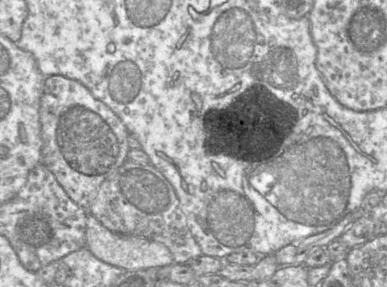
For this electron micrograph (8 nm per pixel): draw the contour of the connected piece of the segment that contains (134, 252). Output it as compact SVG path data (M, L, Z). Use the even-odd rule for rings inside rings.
M87 212L86 247L98 259L125 270L161 268L174 263L170 250L162 243L144 237L121 235L107 229Z

